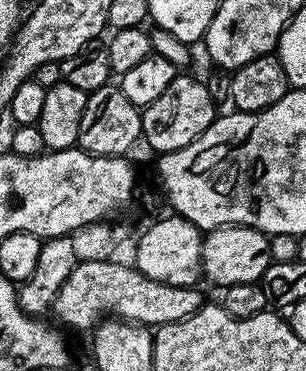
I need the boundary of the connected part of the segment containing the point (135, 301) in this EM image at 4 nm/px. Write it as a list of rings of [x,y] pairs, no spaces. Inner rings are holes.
[[[110,260],[79,261],[57,294],[52,314],[63,327],[76,330],[89,331],[105,316],[157,328],[194,315],[205,305],[206,298],[198,289],[196,286],[166,285],[144,276],[137,267],[114,264]]]

